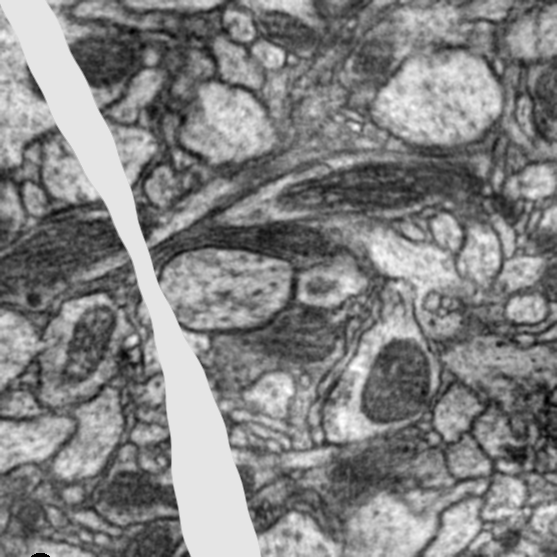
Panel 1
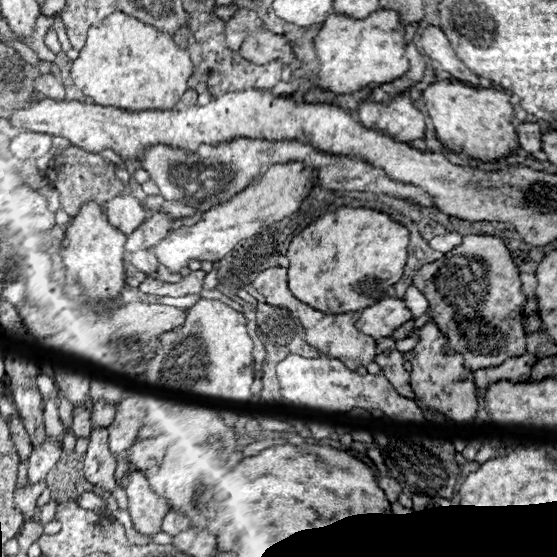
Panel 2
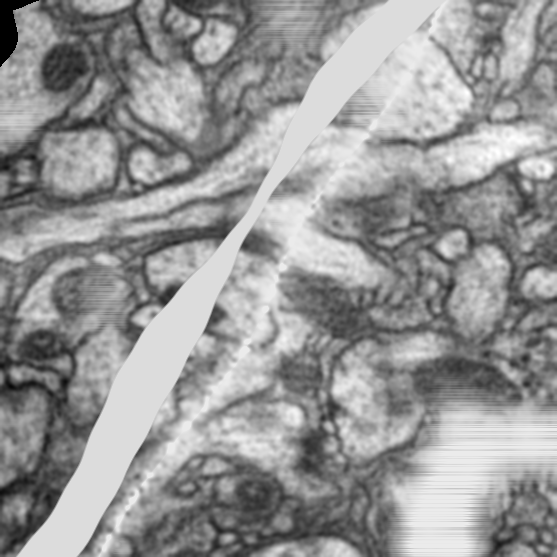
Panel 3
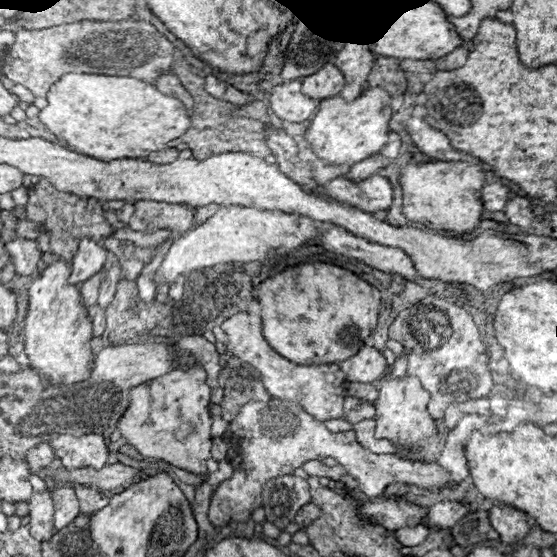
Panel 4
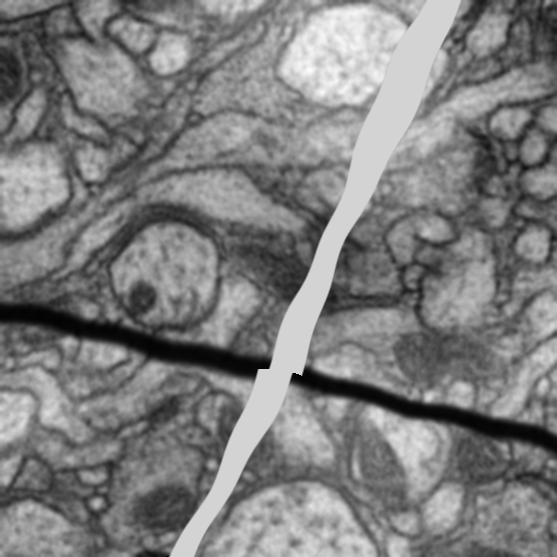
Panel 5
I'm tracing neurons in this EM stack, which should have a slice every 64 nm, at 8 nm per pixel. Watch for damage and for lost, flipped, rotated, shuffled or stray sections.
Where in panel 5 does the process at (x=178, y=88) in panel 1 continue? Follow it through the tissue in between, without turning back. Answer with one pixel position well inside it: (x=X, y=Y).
(x=60, y=22)

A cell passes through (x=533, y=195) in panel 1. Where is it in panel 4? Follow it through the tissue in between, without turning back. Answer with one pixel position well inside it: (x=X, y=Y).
(x=0, y=179)

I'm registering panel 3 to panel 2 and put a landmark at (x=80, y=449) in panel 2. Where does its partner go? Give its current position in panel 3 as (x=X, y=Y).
(x=516, y=488)

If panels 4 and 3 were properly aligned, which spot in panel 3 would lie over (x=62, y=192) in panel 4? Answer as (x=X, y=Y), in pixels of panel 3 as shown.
(x=480, y=182)

